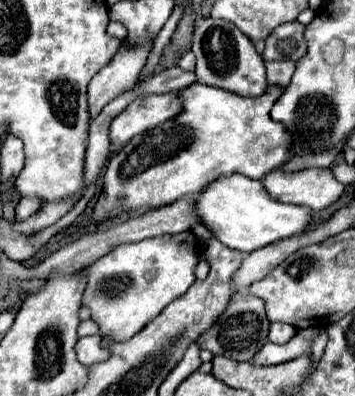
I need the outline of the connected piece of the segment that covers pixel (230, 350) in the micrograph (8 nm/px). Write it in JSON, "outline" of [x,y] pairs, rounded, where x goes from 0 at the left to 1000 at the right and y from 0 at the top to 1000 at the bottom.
{"outline":[[[662,740],[628,785],[628,795],[600,816],[589,836],[577,836],[561,851],[566,881],[594,886],[600,896],[628,896],[662,912],[707,912],[724,881],[735,881],[752,861],[752,836],[758,836],[758,811],[746,795],[746,770],[730,750],[701,745],[701,740]]]}

